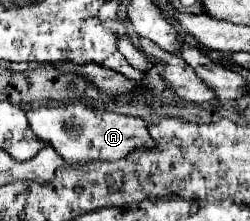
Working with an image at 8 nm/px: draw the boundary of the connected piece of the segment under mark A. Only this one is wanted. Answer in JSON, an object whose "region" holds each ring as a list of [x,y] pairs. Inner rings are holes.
{"region":[[[67,104],[57,108],[29,108],[27,120],[33,134],[51,144],[67,164],[87,162],[87,160],[121,160],[135,146],[155,146],[147,132],[147,124],[141,118],[115,114],[89,104]]]}

